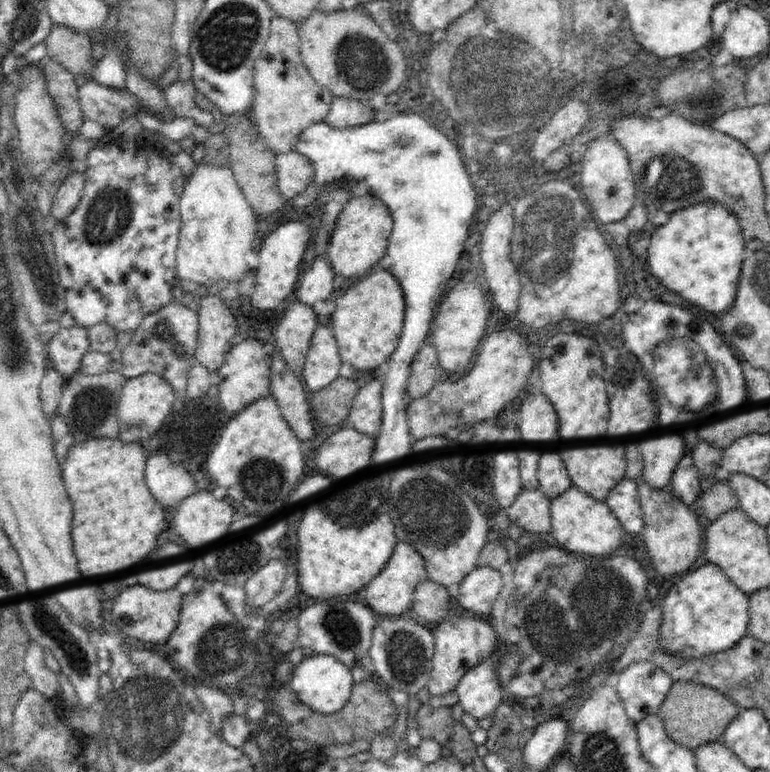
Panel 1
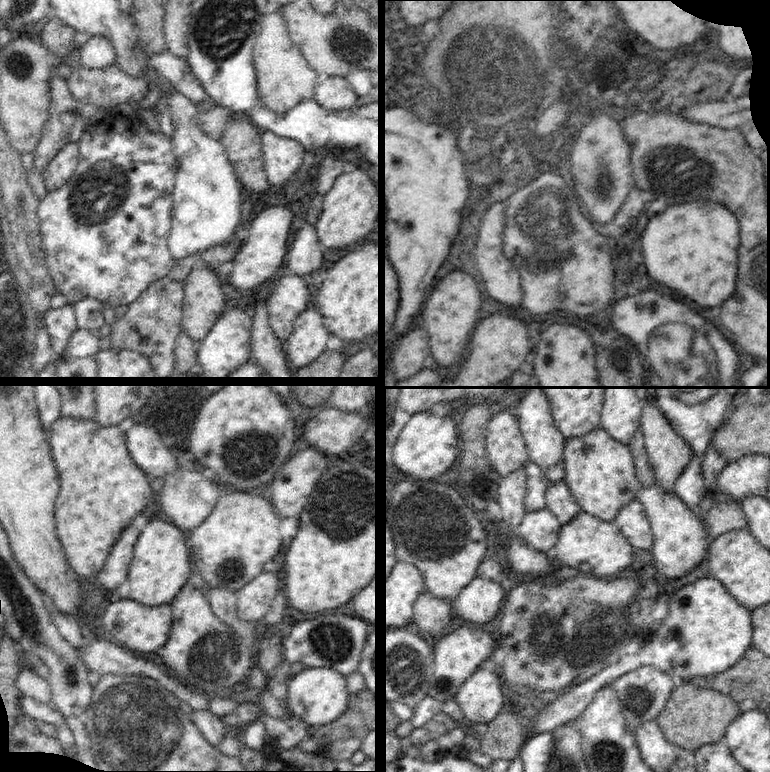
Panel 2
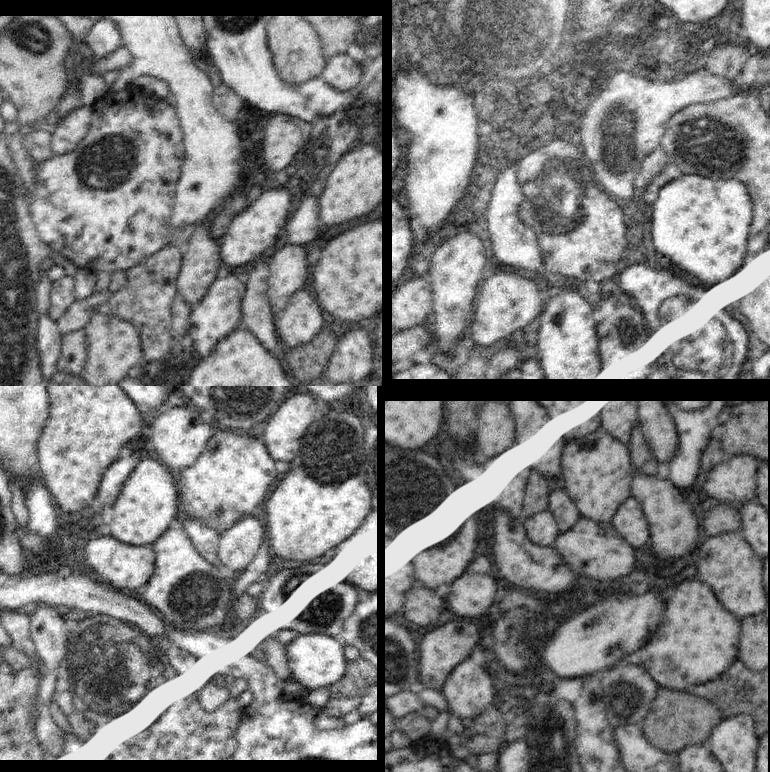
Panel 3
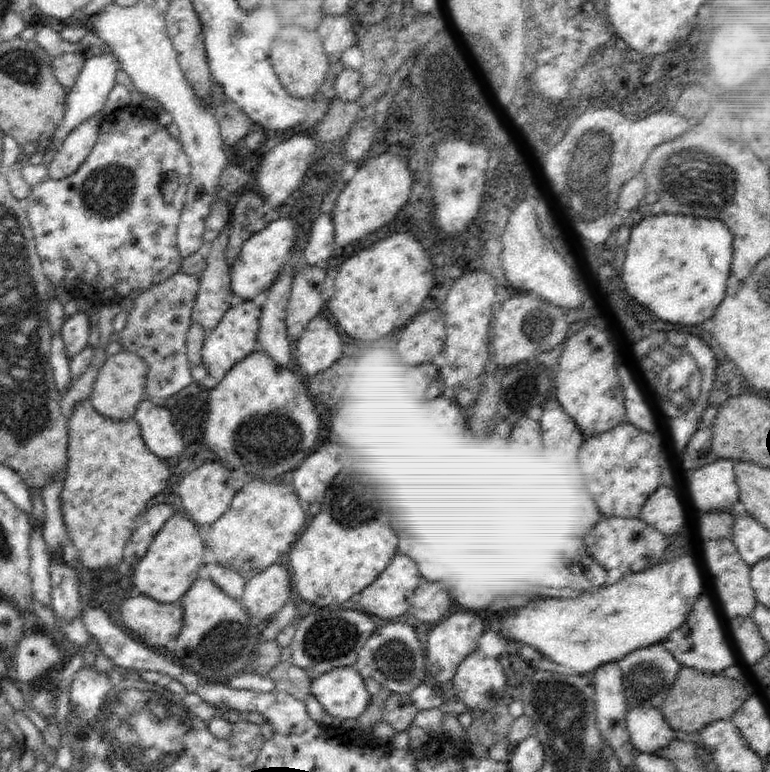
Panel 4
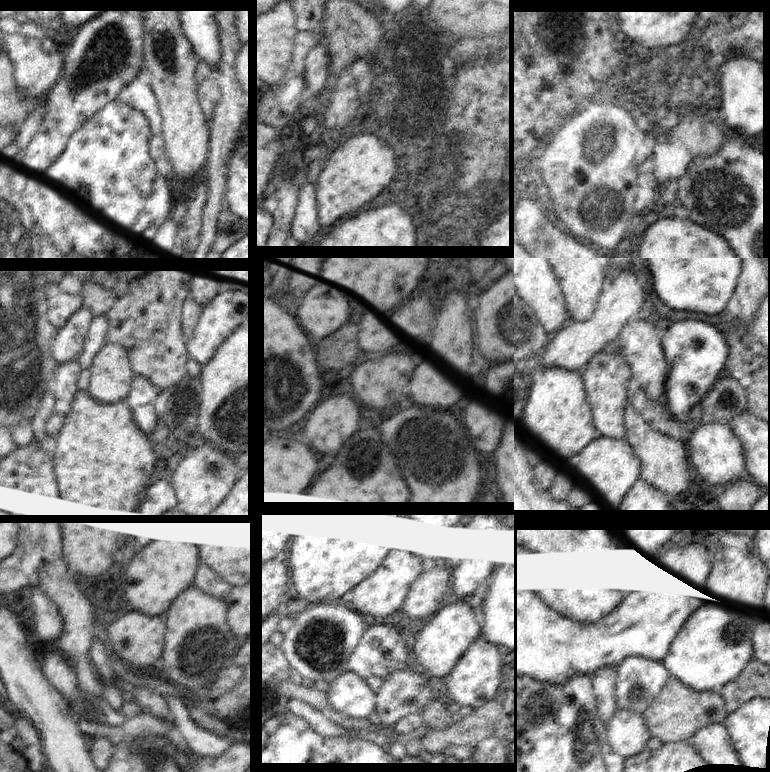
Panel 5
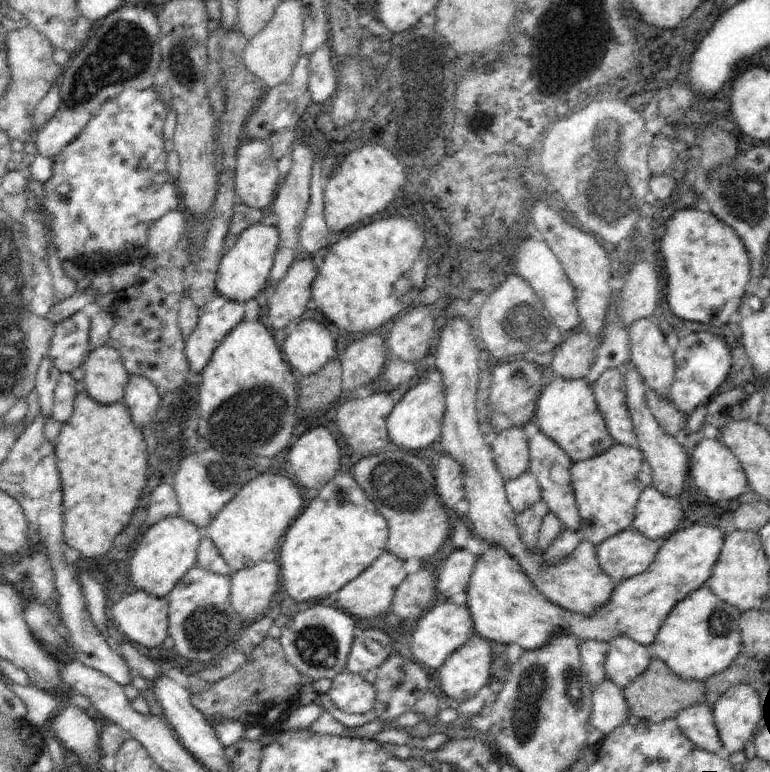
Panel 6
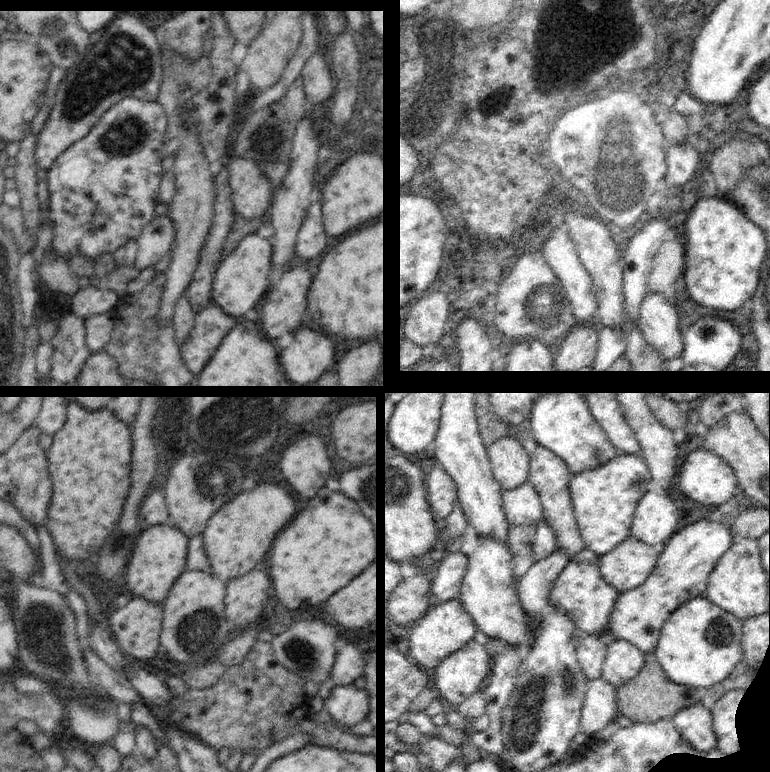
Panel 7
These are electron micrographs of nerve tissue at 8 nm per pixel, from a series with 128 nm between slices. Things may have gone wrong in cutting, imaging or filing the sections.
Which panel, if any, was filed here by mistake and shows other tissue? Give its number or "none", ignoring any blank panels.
none

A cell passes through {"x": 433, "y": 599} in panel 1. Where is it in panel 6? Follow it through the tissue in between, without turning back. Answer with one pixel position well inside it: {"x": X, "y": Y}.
{"x": 411, "y": 600}

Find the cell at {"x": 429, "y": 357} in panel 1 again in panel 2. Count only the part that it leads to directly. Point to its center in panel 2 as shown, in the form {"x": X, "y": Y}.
{"x": 413, "y": 353}

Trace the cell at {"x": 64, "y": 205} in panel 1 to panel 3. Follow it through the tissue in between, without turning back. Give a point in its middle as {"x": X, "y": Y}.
{"x": 67, "y": 137}

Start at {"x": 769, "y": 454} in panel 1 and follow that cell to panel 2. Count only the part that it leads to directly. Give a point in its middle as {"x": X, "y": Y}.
{"x": 749, "y": 477}

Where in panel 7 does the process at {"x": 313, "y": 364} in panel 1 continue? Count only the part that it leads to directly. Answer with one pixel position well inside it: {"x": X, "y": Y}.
{"x": 311, "y": 356}

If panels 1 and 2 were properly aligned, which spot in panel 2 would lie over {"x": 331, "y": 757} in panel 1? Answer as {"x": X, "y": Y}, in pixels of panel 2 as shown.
{"x": 324, "y": 765}

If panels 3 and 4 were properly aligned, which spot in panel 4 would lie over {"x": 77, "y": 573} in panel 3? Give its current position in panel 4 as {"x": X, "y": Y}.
{"x": 107, "y": 636}

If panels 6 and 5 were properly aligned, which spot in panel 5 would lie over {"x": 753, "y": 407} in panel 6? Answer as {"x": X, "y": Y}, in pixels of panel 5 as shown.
{"x": 747, "y": 391}

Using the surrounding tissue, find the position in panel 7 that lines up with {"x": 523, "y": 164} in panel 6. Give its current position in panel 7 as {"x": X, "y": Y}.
{"x": 537, "y": 149}

